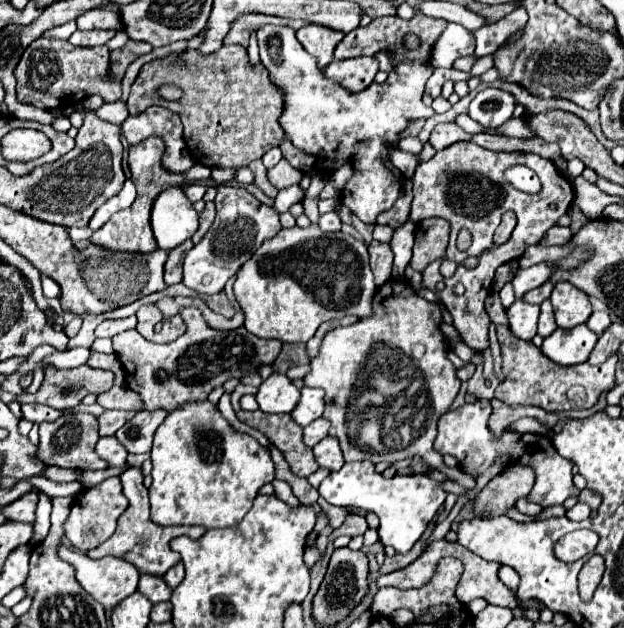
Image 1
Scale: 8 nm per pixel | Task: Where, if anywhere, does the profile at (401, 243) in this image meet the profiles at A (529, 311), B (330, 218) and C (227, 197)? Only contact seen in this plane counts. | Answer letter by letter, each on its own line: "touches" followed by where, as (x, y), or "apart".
A: apart
B: apart
C: apart

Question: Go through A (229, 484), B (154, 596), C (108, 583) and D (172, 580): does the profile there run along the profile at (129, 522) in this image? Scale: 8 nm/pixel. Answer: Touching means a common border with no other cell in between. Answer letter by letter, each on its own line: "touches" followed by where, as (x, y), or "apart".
A: touches (168, 525)
B: touches (151, 574)
C: touches (116, 557)
D: touches (171, 567)

